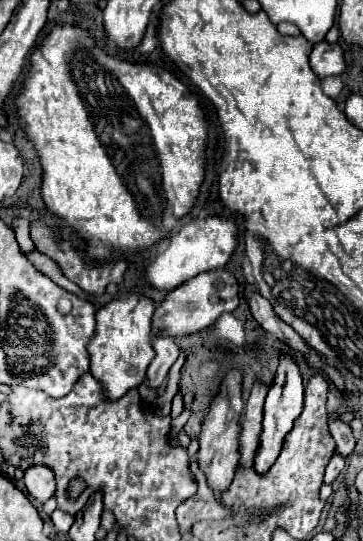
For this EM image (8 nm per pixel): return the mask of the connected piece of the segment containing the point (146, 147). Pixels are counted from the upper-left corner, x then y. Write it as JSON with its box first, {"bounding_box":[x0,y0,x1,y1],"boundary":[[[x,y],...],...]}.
{"bounding_box":[17,26,207,260],"boundary":[[[55,26],[51,34],[41,42],[41,46],[31,54],[31,72],[23,82],[21,94],[17,96],[17,106],[19,106],[17,114],[23,120],[25,132],[33,140],[43,166],[43,186],[41,186],[43,200],[51,212],[67,220],[78,237],[87,243],[86,255],[90,260],[109,260],[111,248],[133,252],[141,248],[139,244],[149,242],[151,246],[163,238],[169,238],[175,232],[177,222],[193,206],[199,192],[199,184],[203,182],[203,174],[205,174],[207,126],[197,98],[171,72],[161,70],[157,66],[149,68],[147,64],[131,64],[131,62],[123,62],[121,58],[101,54],[101,50],[95,48],[95,40],[87,30],[75,28],[75,26]]]}

